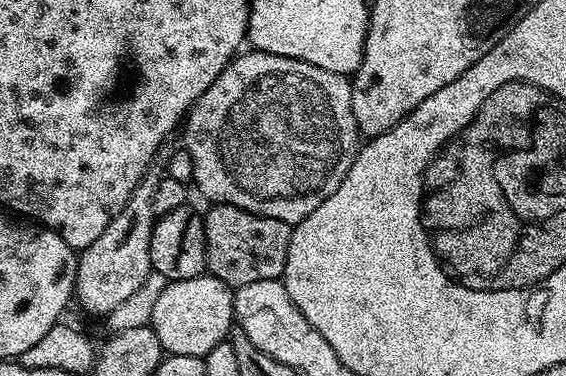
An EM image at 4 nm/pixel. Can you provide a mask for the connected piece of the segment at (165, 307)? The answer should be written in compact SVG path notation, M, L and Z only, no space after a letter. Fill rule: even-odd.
M212 276L169 282L155 303L151 325L166 355L182 354L200 358L215 344L226 341L234 329L234 291Z

